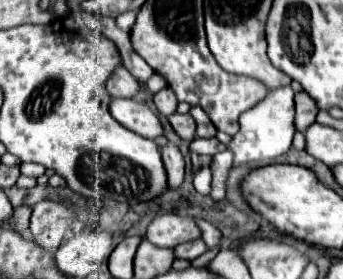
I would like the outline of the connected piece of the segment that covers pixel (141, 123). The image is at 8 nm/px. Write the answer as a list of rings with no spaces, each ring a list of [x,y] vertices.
[[[112,98],[110,102],[110,114],[128,130],[144,136],[144,138],[156,138],[162,134],[162,124],[156,118],[156,114],[146,106],[132,98]]]

